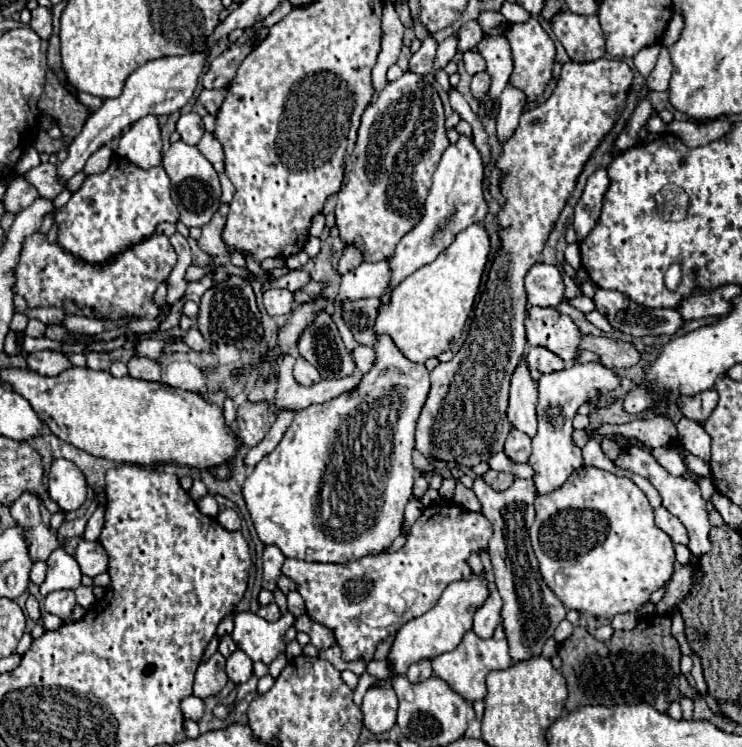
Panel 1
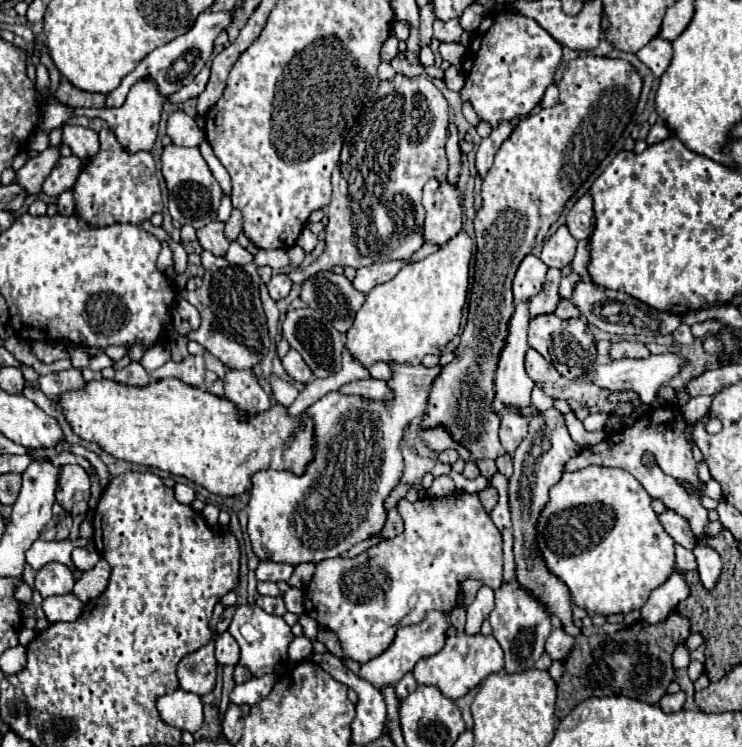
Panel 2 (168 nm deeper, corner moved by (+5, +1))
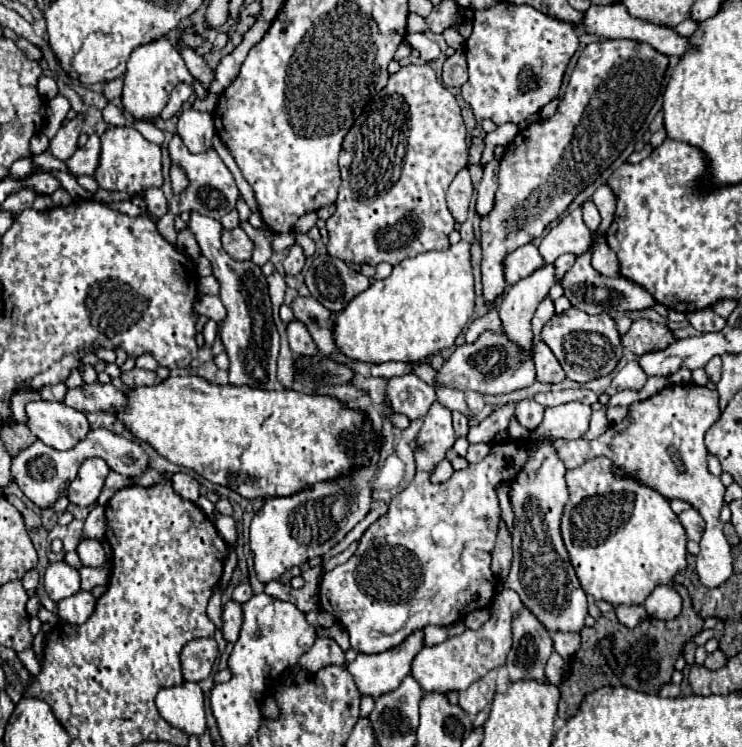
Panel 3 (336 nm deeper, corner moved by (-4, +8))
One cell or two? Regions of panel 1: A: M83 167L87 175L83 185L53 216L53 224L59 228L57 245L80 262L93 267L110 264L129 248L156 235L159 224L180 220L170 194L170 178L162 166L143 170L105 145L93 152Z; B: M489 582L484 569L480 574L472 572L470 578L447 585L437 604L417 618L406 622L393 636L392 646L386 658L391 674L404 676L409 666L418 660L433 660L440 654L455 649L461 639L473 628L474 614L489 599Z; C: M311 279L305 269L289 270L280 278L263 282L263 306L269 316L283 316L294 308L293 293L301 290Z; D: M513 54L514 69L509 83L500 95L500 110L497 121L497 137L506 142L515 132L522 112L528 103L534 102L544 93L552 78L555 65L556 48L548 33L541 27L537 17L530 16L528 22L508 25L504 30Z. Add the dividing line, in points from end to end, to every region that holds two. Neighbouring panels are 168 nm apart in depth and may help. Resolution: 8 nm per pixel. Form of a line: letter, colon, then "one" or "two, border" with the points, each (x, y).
A: two, border (115, 154), (103, 171), (87, 176)
B: one
C: two, border (264, 293), (269, 288), (284, 288), (292, 293)
D: two, border (509, 83), (518, 87), (526, 95), (527, 103)

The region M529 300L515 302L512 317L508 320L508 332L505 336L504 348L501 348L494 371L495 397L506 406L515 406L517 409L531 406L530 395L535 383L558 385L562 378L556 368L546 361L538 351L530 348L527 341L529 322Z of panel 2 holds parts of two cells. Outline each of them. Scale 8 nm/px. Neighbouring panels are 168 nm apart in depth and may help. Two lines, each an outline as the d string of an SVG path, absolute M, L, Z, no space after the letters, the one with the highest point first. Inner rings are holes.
M529 300L515 302L512 317L508 320L508 332L505 336L504 348L500 350L496 371L494 371L495 397L506 406L515 406L517 409L531 406L530 395L535 387L535 383L525 371L525 356L530 349L530 344L527 341L530 321Z
M530 348L525 356L525 371L533 383L558 385L562 378L556 368L546 361L538 351Z

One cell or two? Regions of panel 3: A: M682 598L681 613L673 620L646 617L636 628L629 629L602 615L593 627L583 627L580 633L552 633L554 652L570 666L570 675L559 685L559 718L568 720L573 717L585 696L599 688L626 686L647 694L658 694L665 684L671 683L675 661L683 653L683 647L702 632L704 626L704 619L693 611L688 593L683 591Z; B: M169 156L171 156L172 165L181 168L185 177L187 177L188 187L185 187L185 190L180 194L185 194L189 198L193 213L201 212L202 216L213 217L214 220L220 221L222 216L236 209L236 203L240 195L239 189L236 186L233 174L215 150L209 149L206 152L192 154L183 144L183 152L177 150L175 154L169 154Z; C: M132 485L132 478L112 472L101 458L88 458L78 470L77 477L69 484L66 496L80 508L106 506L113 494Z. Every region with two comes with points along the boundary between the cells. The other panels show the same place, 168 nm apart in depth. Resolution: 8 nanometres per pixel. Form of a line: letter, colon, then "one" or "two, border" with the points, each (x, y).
A: two, border (580, 633), (580, 645), (569, 662)
B: one
C: two, border (110, 471), (104, 479), (101, 490), (96, 498), (96, 504)

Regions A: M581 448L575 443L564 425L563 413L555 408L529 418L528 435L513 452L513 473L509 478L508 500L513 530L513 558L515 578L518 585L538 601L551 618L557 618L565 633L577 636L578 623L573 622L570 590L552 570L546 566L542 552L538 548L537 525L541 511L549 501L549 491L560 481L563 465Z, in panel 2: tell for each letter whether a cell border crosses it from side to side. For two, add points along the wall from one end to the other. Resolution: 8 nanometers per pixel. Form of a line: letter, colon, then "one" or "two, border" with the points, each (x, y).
A: one

